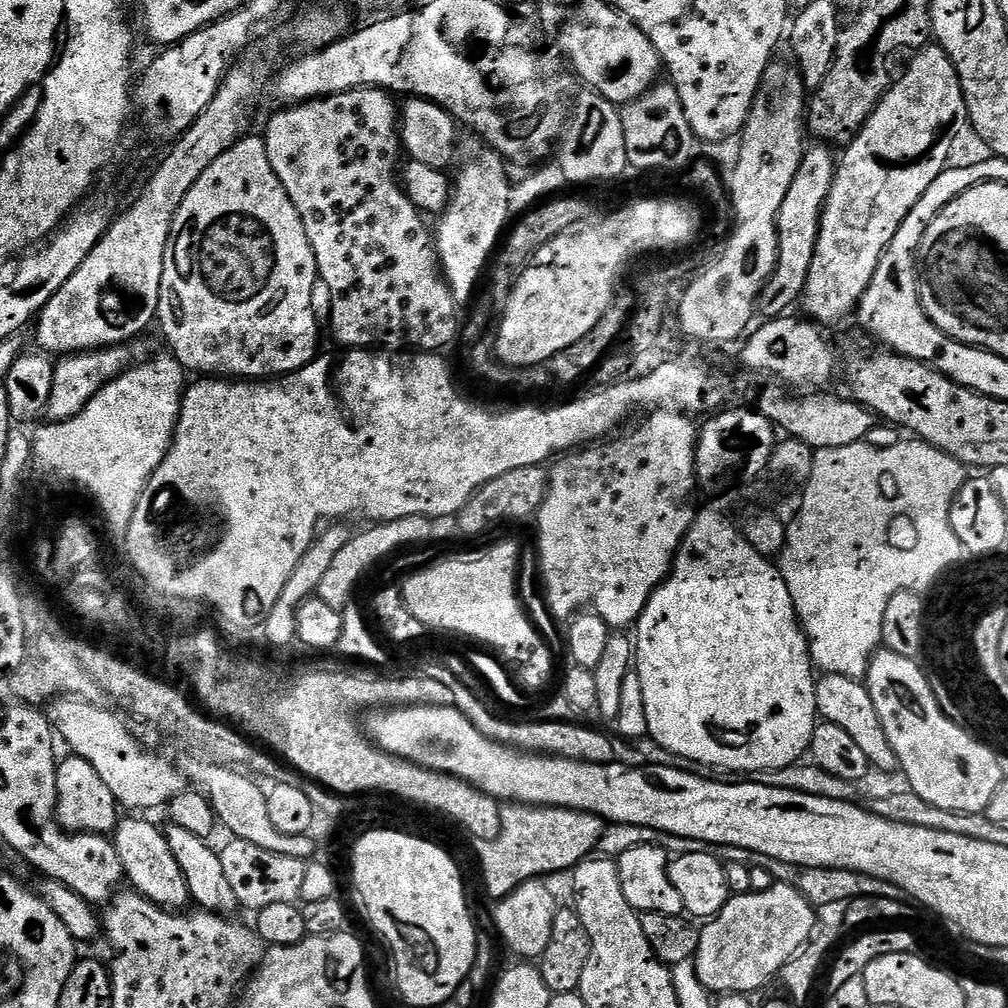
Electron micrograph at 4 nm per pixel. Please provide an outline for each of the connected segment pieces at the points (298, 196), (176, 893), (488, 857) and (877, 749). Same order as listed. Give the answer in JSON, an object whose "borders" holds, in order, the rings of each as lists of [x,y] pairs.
{"borders":[[[[351,88],[345,92],[339,92],[333,96],[321,96],[318,100],[306,100],[302,104],[281,107],[281,112],[276,112],[268,120],[268,129],[262,132],[262,139],[266,146],[266,152],[270,158],[270,164],[274,166],[274,174],[278,174],[278,180],[290,194],[290,200],[298,210],[302,218],[302,224],[306,226],[306,236],[310,238],[310,244],[314,250],[316,270],[319,279],[326,282],[332,291],[332,336],[348,350],[376,350],[383,346],[388,350],[419,350],[422,352],[439,353],[440,348],[452,344],[462,332],[462,318],[460,320],[460,308],[452,288],[444,278],[440,266],[440,255],[436,252],[436,242],[433,229],[424,225],[425,217],[420,209],[414,206],[414,202],[402,187],[398,169],[401,167],[402,145],[400,135],[401,113],[398,111],[397,97],[393,93],[382,88]]],[[[121,819],[114,829],[114,843],[118,858],[122,858],[127,883],[132,883],[129,885],[135,891],[159,908],[184,910],[189,907],[187,880],[179,868],[177,858],[171,853],[165,833],[160,828],[156,829],[148,820]]],[[[512,802],[501,811],[500,832],[496,839],[489,840],[480,852],[480,868],[484,871],[484,880],[488,883],[488,892],[493,901],[499,902],[515,891],[517,885],[537,878],[548,878],[551,872],[564,872],[589,859],[604,836],[605,821],[593,812],[580,812],[577,808],[553,808],[551,806],[533,806]]],[[[821,675],[816,681],[816,706],[819,715],[829,724],[842,726],[858,746],[866,753],[869,765],[873,769],[881,768],[884,772],[897,771],[896,752],[888,737],[888,729],[880,721],[878,710],[870,698],[867,687],[859,680],[848,676]]]]}

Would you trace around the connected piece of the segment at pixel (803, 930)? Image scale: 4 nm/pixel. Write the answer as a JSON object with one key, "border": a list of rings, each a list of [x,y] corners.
{"border":[[[776,882],[770,890],[733,895],[722,911],[705,924],[708,925],[700,928],[700,941],[694,957],[696,972],[705,987],[712,994],[753,994],[772,979],[773,983],[797,959],[796,951],[813,939],[812,931],[818,928],[818,912],[795,884]]]}

